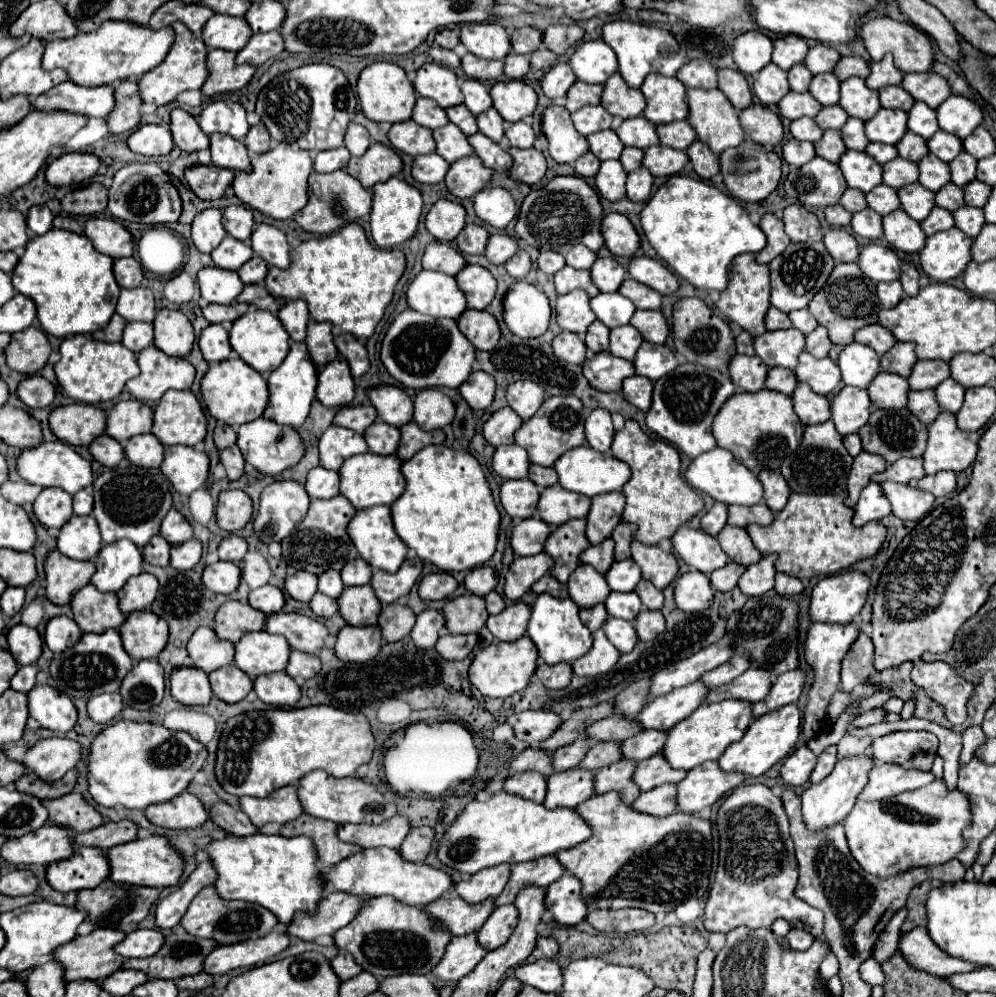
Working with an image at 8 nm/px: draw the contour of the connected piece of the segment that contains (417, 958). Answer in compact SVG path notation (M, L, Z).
M390 896L370 898L364 902L356 918L334 934L334 944L340 950L350 952L362 970L376 978L398 974L428 976L442 960L446 944L452 938L448 932L432 932L432 922L434 920L430 920L430 916L426 916L426 912L416 906L400 904Z

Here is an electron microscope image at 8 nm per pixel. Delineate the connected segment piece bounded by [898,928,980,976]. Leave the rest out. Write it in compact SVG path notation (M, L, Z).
M914 928L906 934L900 934L898 950L912 968L924 970L934 976L950 976L956 972L972 972L980 968L976 964L970 964L966 960L956 960L946 952L942 952L932 942L932 938L924 928Z

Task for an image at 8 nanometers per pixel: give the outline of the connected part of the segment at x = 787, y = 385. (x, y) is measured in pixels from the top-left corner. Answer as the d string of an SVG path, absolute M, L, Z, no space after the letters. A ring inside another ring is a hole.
M770 368L768 370L768 378L766 378L768 390L778 390L778 392L790 396L794 392L796 384L798 384L798 380L796 380L794 370L788 370L788 368Z

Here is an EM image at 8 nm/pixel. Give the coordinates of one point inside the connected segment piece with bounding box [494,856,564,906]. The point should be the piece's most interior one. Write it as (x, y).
(543, 872)

